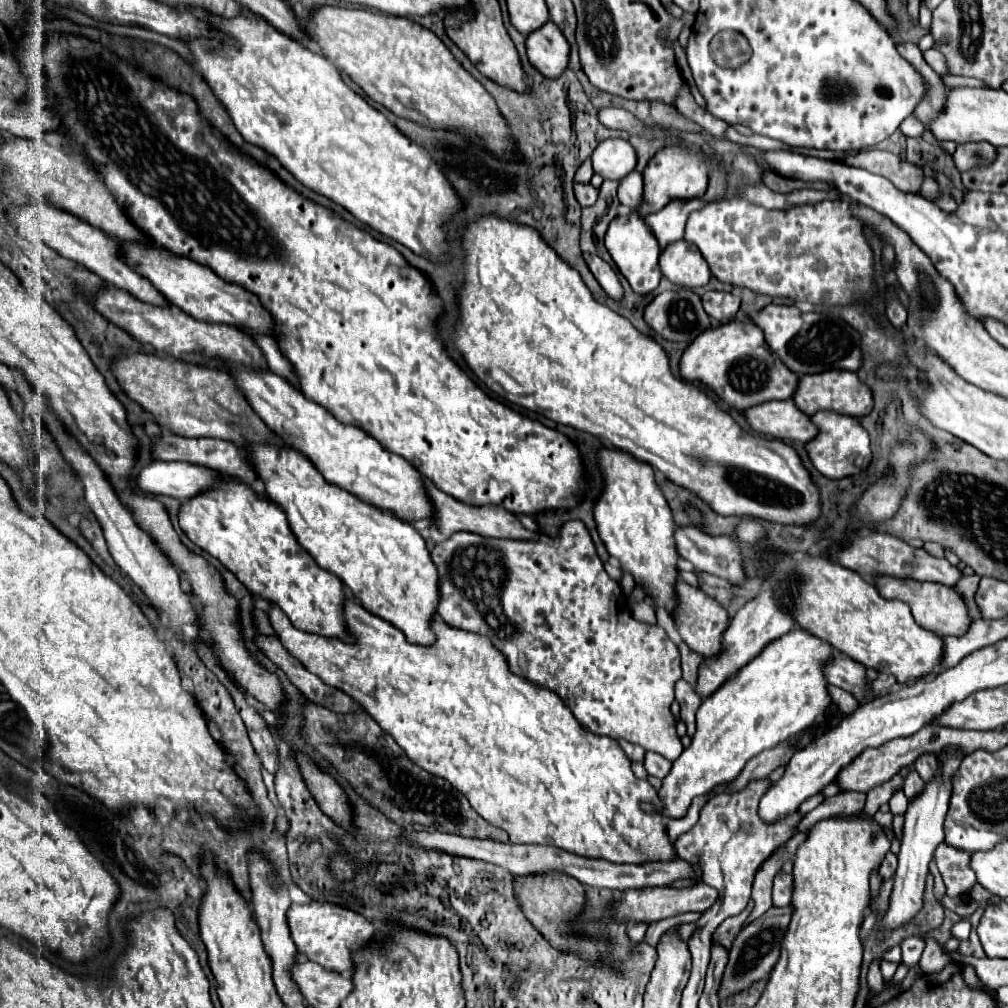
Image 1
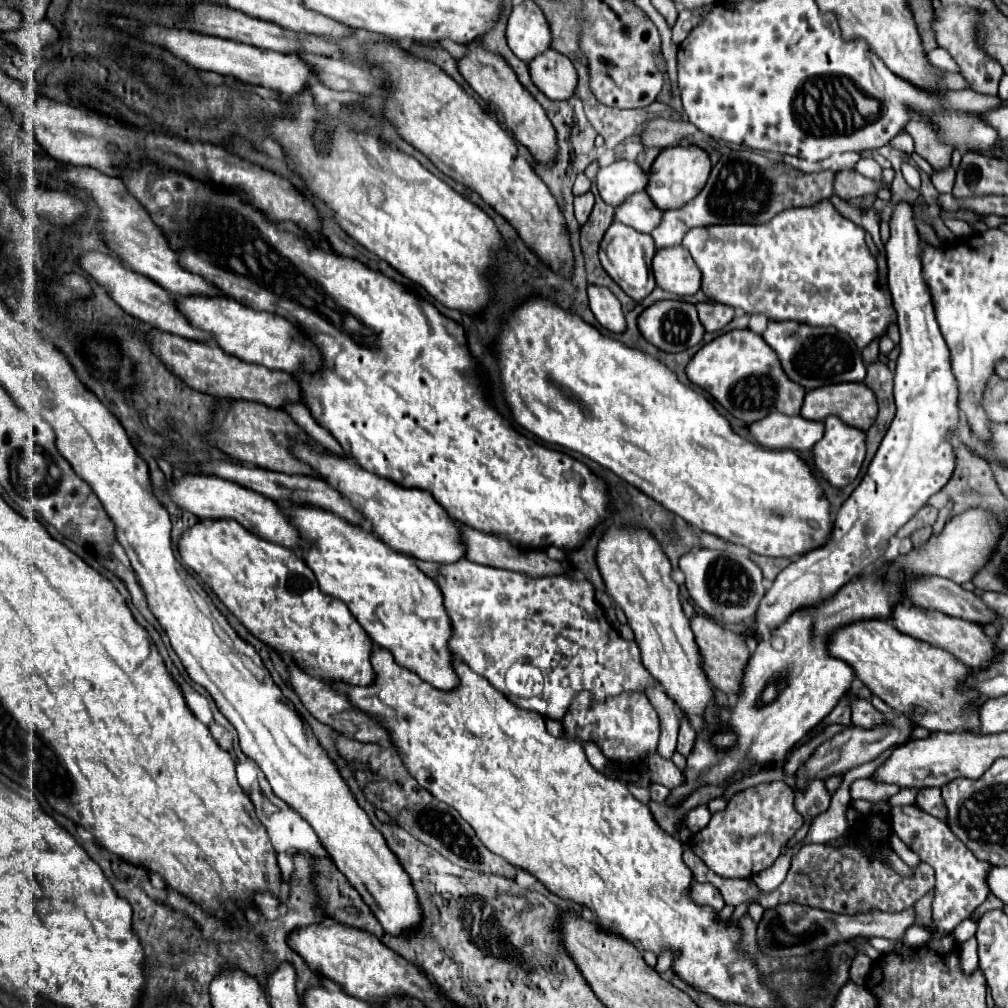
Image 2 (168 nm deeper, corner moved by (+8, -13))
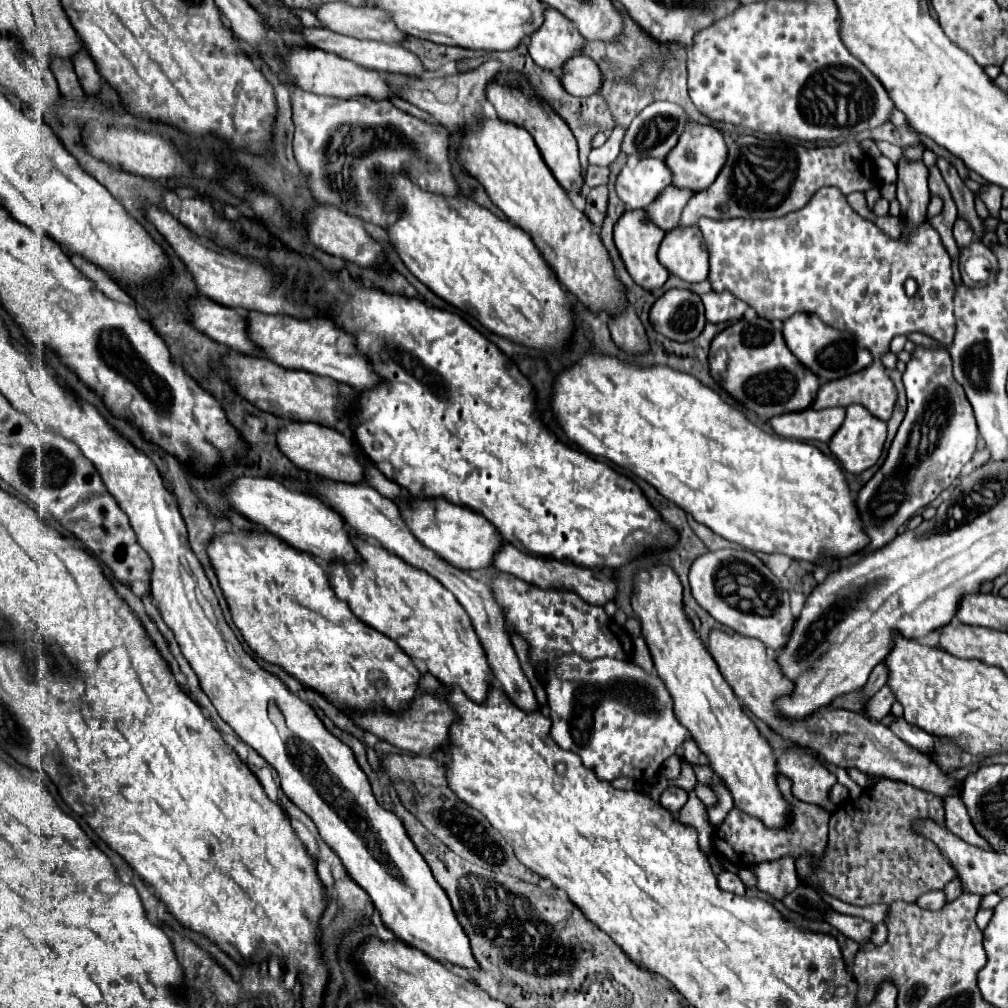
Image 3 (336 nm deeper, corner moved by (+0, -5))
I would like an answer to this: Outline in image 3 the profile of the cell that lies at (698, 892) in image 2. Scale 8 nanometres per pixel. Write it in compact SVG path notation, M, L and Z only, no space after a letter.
M720 872L718 874L718 886L722 890L738 894L738 896L744 896L744 892L746 892L744 882L738 878L738 874L732 874L732 872Z

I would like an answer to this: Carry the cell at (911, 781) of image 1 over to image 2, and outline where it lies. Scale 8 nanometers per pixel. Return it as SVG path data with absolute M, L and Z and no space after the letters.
M896 806L890 812L892 828L902 838L902 842L920 854L920 860L930 864L936 874L936 886L934 886L934 902L932 902L932 920L936 924L938 932L950 932L954 930L962 920L966 920L972 910L976 910L988 896L986 886L986 874L990 864L976 860L974 854L960 844L960 840L950 832L944 820L934 818L932 814L924 812L920 806Z

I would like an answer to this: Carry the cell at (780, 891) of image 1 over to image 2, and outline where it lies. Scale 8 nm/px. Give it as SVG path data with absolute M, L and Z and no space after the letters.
M870 814L862 816L856 826L850 828L854 846L846 848L830 848L824 844L806 844L794 856L790 872L786 880L772 892L762 892L754 880L728 880L714 874L690 848L684 850L684 862L692 870L694 882L708 882L720 890L722 898L730 906L738 906L744 902L758 902L762 908L776 908L780 904L810 904L812 908L830 910L836 914L862 914L870 910L880 912L902 912L910 908L918 898L922 898L928 890L934 888L934 872L928 864L920 864L914 870L914 878L902 878L894 870L882 864L880 858L880 842L888 840L892 834L890 816Z

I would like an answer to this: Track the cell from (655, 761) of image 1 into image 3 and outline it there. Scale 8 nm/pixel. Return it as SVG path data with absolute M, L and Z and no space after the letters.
M668 786L662 794L660 794L660 804L670 810L670 812L678 812L688 800L688 794L686 790L678 788L678 786Z

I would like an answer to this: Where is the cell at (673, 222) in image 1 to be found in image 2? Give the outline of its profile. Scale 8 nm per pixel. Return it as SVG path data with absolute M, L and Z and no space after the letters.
M732 150L730 154L722 154L720 160L716 162L716 166L710 172L708 184L704 186L704 190L686 206L676 208L676 210L666 210L660 224L650 232L654 238L656 248L668 248L668 246L676 246L682 242L682 236L686 230L690 230L692 226L710 226L710 224L728 224L728 222L748 222L748 224L764 224L770 222L778 212L794 208L794 206L812 206L824 198L832 196L832 182L834 182L834 172L814 172L814 174L806 174L800 172L792 166L786 166L782 162L770 160L758 152L752 150Z

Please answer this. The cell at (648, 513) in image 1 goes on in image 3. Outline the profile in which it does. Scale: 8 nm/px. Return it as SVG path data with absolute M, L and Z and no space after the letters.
M654 566L638 572L632 608L642 624L654 668L674 698L674 712L680 724L688 728L714 774L730 790L734 806L758 818L766 828L788 828L792 806L778 788L780 772L776 768L776 754L742 710L742 704L702 646L698 634L692 632L692 624L682 608L682 584L674 570Z

